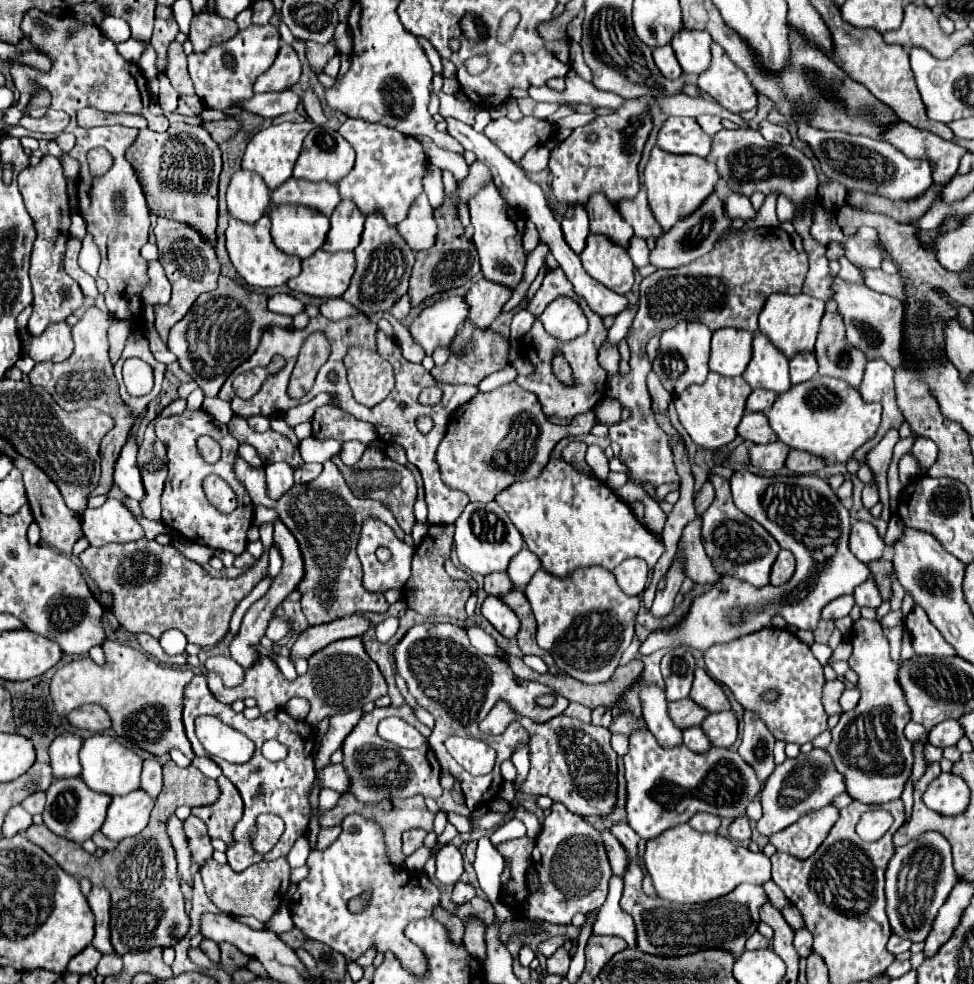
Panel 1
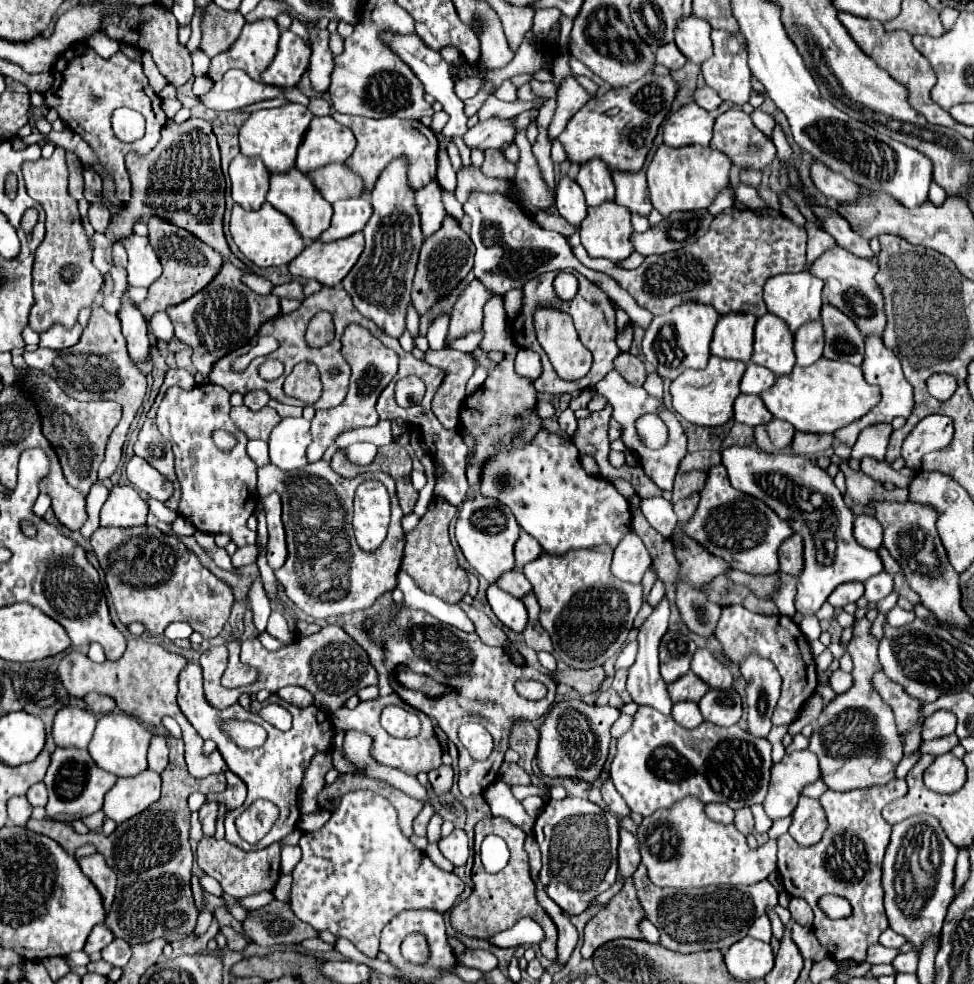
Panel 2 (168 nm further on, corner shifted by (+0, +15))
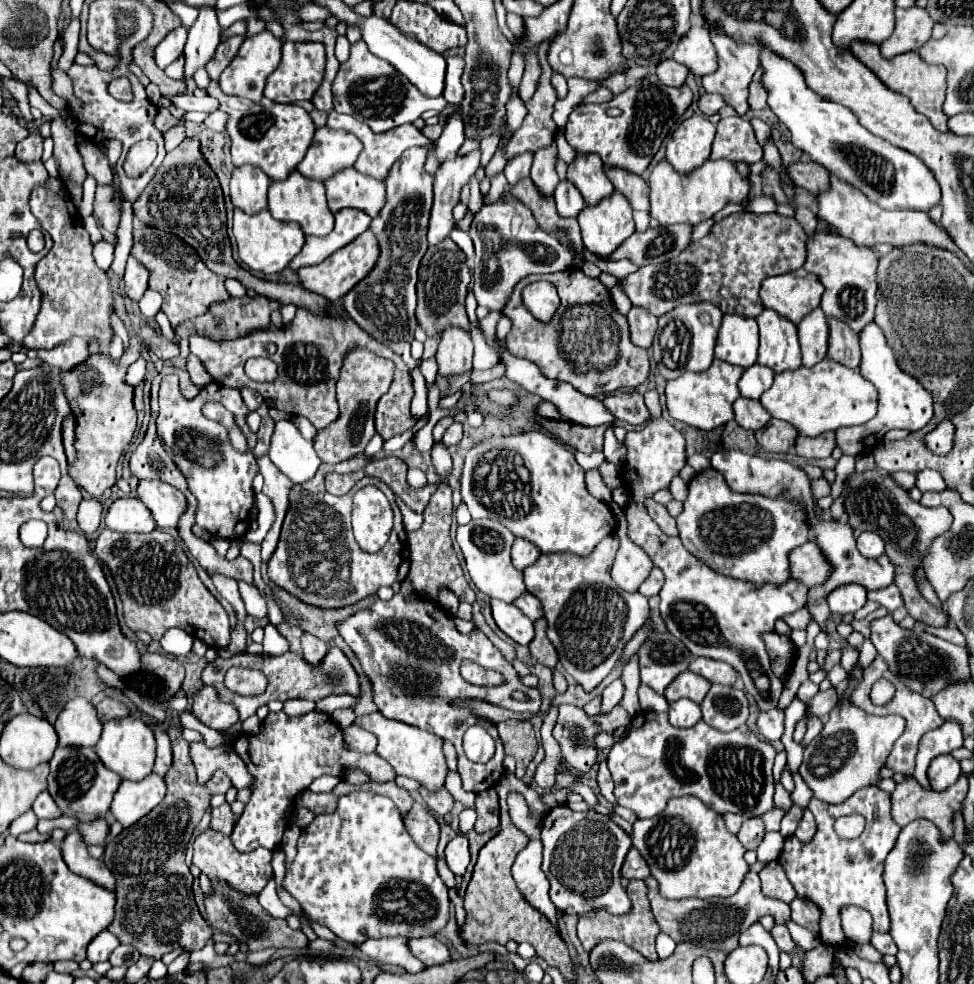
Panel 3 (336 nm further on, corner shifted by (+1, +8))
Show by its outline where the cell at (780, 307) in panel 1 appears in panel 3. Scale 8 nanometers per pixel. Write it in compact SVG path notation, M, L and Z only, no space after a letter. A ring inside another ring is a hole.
M804 269L768 277L760 287L760 299L764 307L774 309L796 325L820 305L822 293L824 285L816 279L816 275Z

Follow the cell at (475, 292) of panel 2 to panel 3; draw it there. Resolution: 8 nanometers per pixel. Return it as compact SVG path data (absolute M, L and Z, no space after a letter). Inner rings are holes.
M458 327L444 329L436 353L438 375L450 379L454 375L468 373L472 369L472 351L472 339L466 331Z

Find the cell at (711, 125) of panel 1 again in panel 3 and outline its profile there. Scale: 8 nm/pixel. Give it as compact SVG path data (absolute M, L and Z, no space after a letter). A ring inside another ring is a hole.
M706 93L706 95L702 95L700 101L698 101L698 107L700 107L700 111L702 111L704 115L714 115L714 113L718 113L724 105L726 105L724 99L722 99L720 95L716 95L716 93Z

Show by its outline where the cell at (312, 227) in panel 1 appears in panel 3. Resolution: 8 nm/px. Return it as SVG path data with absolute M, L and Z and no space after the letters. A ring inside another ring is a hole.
M292 171L292 175L288 175L288 179L284 179L284 181L272 181L270 183L268 211L278 221L296 221L296 223L300 223L300 227L306 235L324 237L334 229L334 215L332 215L332 211L328 211L324 185L320 181L314 181L314 179L306 179L298 171Z

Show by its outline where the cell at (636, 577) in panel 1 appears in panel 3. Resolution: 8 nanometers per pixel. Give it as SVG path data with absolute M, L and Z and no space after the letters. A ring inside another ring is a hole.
M610 501L606 505L616 515L616 521L618 521L616 531L620 535L620 551L612 565L612 579L624 591L638 591L638 587L642 585L642 581L650 575L650 571L654 567L652 559L648 559L648 555L626 537L626 517L624 517L622 509L614 501Z

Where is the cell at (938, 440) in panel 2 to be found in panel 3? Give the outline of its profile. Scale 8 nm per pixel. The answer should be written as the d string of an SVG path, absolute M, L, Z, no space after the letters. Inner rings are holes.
M946 419L932 433L928 433L924 441L932 453L946 455L952 449L952 437L954 437L954 425Z

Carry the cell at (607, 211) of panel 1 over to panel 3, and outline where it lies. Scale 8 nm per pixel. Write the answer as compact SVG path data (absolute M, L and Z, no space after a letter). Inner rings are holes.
M576 155L576 159L568 165L568 181L578 187L586 205L596 205L614 191L598 155Z

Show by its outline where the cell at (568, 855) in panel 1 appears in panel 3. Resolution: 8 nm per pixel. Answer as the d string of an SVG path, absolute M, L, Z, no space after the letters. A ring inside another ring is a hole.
M558 805L544 817L542 843L542 869L550 879L550 897L558 911L580 915L604 909L612 915L624 915L632 909L632 901L620 883L620 869L632 841L608 815L596 811L576 813L566 805Z

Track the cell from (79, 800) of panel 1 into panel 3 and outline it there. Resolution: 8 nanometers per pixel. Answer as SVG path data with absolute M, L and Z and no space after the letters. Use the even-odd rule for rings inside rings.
M58 747L50 761L48 793L64 815L76 815L82 821L94 821L106 815L112 803L112 795L120 785L120 775L106 769L98 755L90 747Z

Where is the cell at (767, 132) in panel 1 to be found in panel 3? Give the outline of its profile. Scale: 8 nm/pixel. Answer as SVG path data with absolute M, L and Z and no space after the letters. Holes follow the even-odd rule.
M752 81L750 83L750 99L748 99L750 107L752 109L764 109L766 107L766 97L768 97L768 93L766 93L764 85L760 81Z

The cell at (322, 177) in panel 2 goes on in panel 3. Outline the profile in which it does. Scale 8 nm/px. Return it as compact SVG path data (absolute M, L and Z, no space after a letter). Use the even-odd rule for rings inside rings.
M354 167L336 173L324 185L328 207L334 213L344 207L354 207L368 213L370 217L376 217L384 207L384 183L358 173Z

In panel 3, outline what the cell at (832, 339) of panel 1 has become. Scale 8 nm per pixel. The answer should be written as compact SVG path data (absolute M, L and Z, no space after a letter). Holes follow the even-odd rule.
M828 319L830 325L830 347L828 357L840 365L856 369L860 365L860 345L858 335L842 321Z

